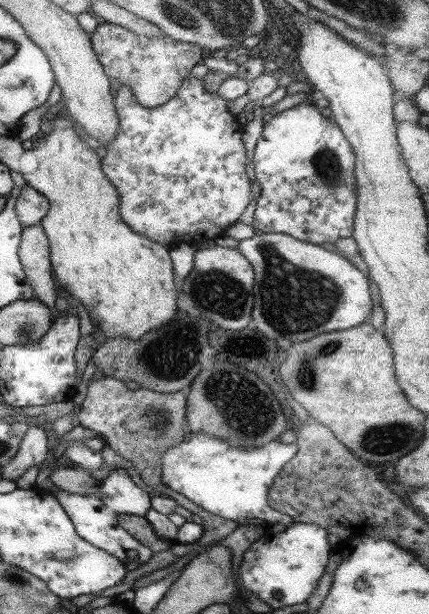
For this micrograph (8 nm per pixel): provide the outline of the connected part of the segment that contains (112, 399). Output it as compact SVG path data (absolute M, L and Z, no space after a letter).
M110 377L92 382L86 388L86 392L77 414L79 425L96 432L108 448L112 448L120 458L128 460L132 464L132 468L138 472L142 482L150 490L156 490L156 492L172 498L178 506L192 512L202 521L203 532L200 538L195 543L184 544L184 546L178 542L174 546L173 543L169 548L172 554L181 557L197 546L215 544L217 540L226 538L238 528L239 525L236 522L202 510L162 482L162 455L171 446L178 444L183 438L189 437L186 430L182 428L182 424L184 424L184 400L186 400L186 396L182 392L158 393L144 389L128 390L124 383Z

